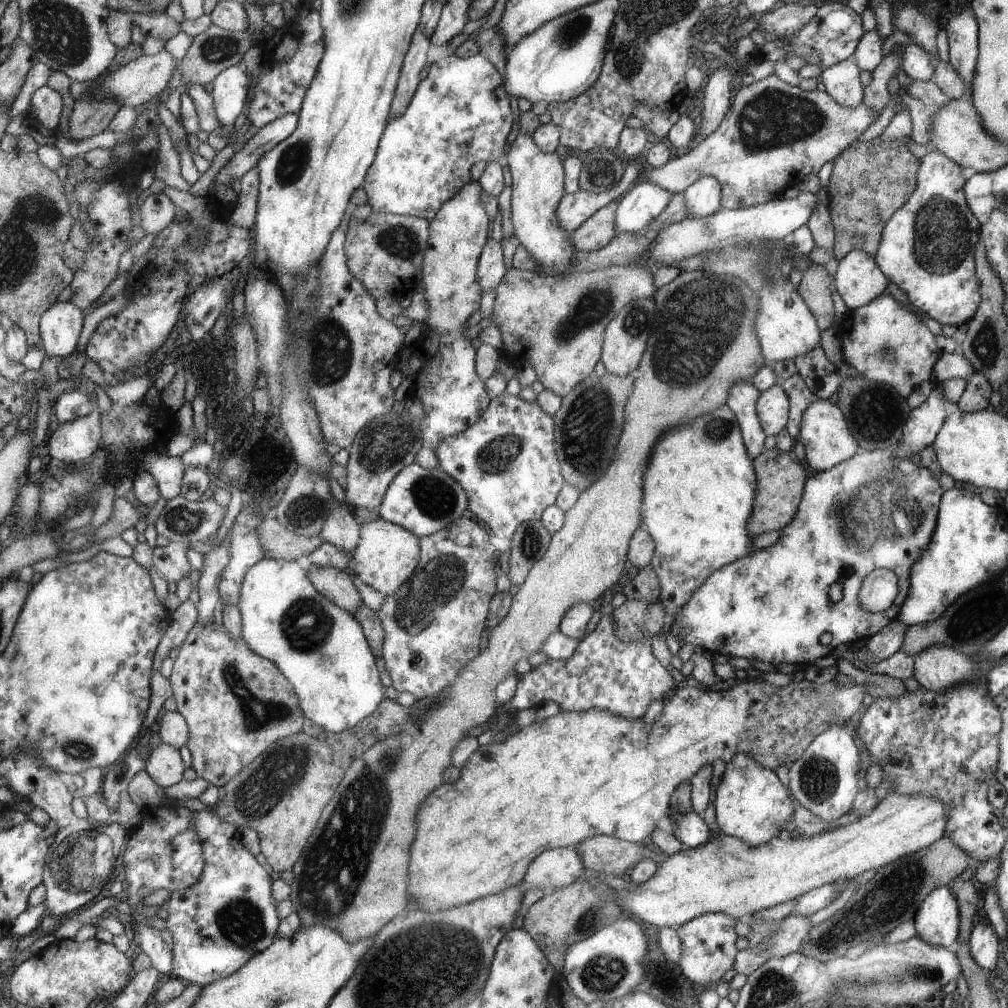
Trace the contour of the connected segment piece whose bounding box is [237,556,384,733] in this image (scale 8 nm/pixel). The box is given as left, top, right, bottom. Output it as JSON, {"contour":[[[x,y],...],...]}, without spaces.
{"contour":[[[264,556],[253,564],[245,572],[237,604],[243,626],[241,636],[252,650],[279,666],[297,691],[305,717],[314,724],[320,725],[325,731],[339,733],[370,716],[384,701],[384,685],[380,682],[376,660],[372,656],[373,649],[361,622],[350,611],[319,592],[307,571],[296,561],[267,559]]]}

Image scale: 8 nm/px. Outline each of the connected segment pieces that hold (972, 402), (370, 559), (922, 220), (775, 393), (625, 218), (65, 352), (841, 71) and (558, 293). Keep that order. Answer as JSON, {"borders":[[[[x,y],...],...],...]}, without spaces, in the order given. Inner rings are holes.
{"borders":[[[[974,370],[968,376],[968,384],[956,403],[956,407],[965,413],[975,413],[991,407],[990,397],[993,394],[993,385],[985,374]]],[[[382,518],[365,523],[361,527],[359,543],[353,550],[353,571],[364,584],[368,584],[386,596],[394,594],[405,582],[412,580],[421,560],[419,539],[401,526]]],[[[938,149],[923,156],[917,172],[917,188],[906,204],[884,224],[880,248],[875,254],[876,264],[887,280],[906,292],[910,304],[926,312],[941,325],[951,324],[956,327],[966,324],[981,304],[980,279],[977,277],[977,268],[974,268],[974,250],[980,240],[978,230],[981,230],[981,223],[976,220],[976,215],[969,206],[964,189],[967,180],[962,169],[962,165]]],[[[778,384],[762,391],[756,403],[758,420],[766,436],[781,432],[789,422],[789,395]]],[[[646,180],[634,181],[634,185],[628,188],[619,198],[619,205],[615,216],[615,229],[618,233],[642,233],[654,217],[658,216],[668,206],[673,193],[669,190],[660,188]]],[[[58,301],[42,320],[41,331],[45,338],[46,354],[50,357],[69,357],[78,350],[84,312],[71,301]]],[[[849,59],[836,63],[818,76],[825,84],[826,92],[838,101],[839,105],[854,108],[863,102],[864,86],[860,82],[861,68]]],[[[634,264],[565,275],[512,267],[496,288],[492,324],[501,330],[511,364],[517,369],[531,364],[545,389],[563,397],[594,372],[604,348],[604,330],[620,309],[631,300],[654,297],[657,290],[653,272]]]]}

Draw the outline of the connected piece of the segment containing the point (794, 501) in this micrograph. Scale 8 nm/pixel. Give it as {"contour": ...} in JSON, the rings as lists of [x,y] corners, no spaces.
{"contour":[[[774,447],[764,449],[754,460],[757,471],[757,496],[754,497],[753,512],[746,525],[751,535],[759,535],[766,531],[780,531],[793,520],[798,505],[801,504],[805,484],[806,472],[804,465],[792,460],[790,453],[782,452]]]}

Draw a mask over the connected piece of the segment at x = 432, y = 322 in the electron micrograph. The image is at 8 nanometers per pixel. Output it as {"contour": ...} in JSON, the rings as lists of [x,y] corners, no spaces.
{"contour":[[[476,181],[467,182],[458,192],[442,206],[440,212],[431,220],[429,229],[429,246],[425,250],[423,260],[422,282],[425,286],[425,297],[429,306],[428,318],[423,320],[422,336],[412,343],[412,354],[409,358],[408,378],[412,382],[409,396],[419,398],[425,409],[427,417],[420,422],[423,443],[432,450],[441,445],[444,437],[456,434],[476,424],[484,416],[486,409],[492,403],[485,387],[485,382],[476,372],[477,350],[472,347],[471,340],[462,334],[468,329],[470,315],[480,309],[480,299],[483,292],[478,282],[477,266],[480,264],[482,246],[488,240],[488,214],[480,202],[482,188]]]}

